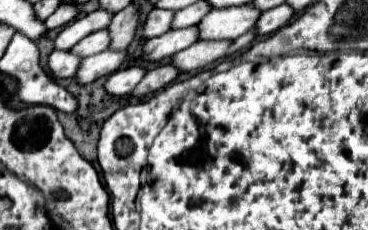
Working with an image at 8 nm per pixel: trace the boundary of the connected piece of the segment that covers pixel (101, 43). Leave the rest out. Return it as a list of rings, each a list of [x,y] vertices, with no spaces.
[[[105,29],[91,33],[89,37],[81,39],[81,43],[77,43],[75,47],[71,47],[71,53],[81,55],[81,57],[89,57],[95,53],[101,53],[109,47],[109,33]]]

